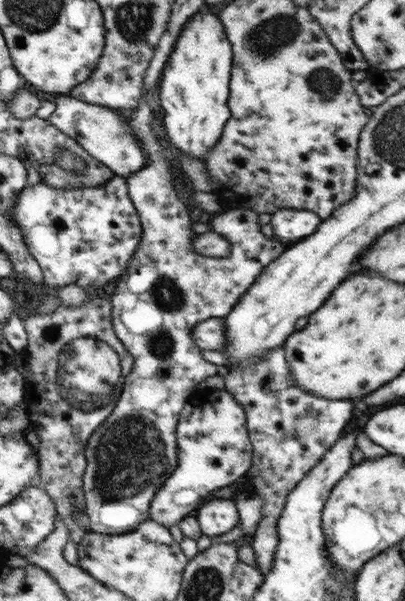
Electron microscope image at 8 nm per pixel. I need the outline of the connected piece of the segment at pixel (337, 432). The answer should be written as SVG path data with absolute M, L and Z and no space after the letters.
M282 346L269 350L259 362L234 368L234 372L228 374L228 390L246 410L247 431L254 445L251 484L240 491L259 494L263 498L264 514L252 536L251 546L257 566L267 573L275 562L279 543L277 522L286 507L287 496L345 434L354 408L348 400L324 400L297 386Z

